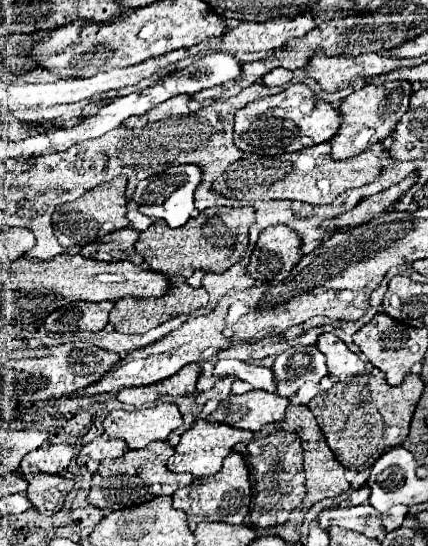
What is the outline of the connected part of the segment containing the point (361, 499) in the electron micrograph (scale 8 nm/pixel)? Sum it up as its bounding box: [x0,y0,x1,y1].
[334,485,370,509]

